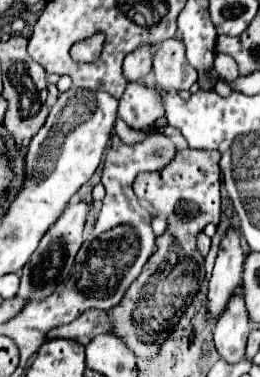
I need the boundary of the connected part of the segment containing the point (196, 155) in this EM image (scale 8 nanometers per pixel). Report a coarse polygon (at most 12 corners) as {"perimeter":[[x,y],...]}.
{"perimeter":[[180,150],[134,192],[170,232],[122,302],[46,334],[114,332],[152,358],[204,280],[220,154]]}

